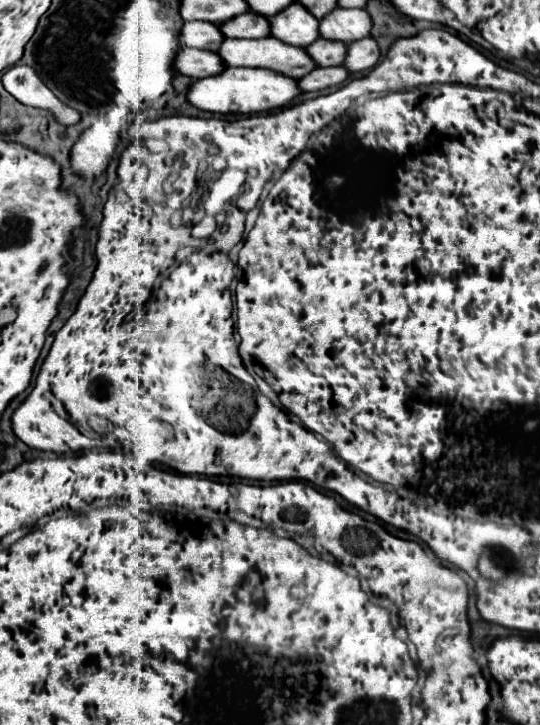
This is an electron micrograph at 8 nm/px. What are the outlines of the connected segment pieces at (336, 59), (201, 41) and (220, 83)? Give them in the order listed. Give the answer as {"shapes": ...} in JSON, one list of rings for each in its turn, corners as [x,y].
{"shapes":[[[[319,38],[307,46],[307,52],[319,66],[339,66],[347,58],[347,48],[349,48],[349,44],[345,44],[345,42]]],[[[185,22],[183,32],[181,32],[181,42],[183,46],[193,46],[193,48],[205,48],[205,50],[217,50],[225,36],[221,34],[217,24],[209,22]]],[[[227,68],[217,76],[209,76],[193,82],[187,98],[193,106],[207,112],[259,114],[259,112],[271,112],[271,108],[285,108],[301,94],[303,90],[299,86],[299,80],[293,80],[291,76],[281,76],[265,68]]]]}

